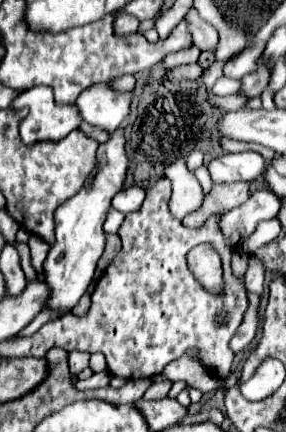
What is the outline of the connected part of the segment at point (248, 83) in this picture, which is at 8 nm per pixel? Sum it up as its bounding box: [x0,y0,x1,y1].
[240,57,270,99]

